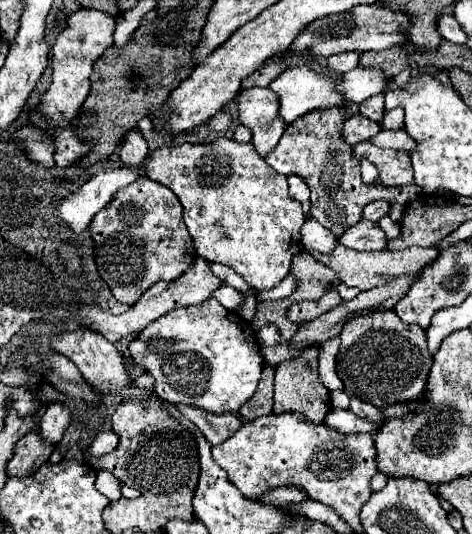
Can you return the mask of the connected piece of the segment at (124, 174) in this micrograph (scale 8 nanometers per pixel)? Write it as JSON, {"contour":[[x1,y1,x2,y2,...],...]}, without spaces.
{"contour":[[116,168,108,172,100,172,92,176,76,194,70,194,60,206,60,218,74,230,84,230,94,214,104,208,104,204,124,186,136,182,136,178,144,176,144,170,128,170,128,168]]}

